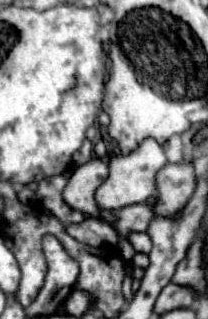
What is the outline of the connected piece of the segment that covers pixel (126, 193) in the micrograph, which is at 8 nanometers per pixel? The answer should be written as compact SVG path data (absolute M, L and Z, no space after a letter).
M146 138L136 150L132 150L132 154L112 158L110 160L110 176L100 186L100 190L96 190L98 206L104 210L120 210L130 204L146 202L148 198L152 198L156 194L156 174L166 162L168 160L166 160L164 148L154 138Z

